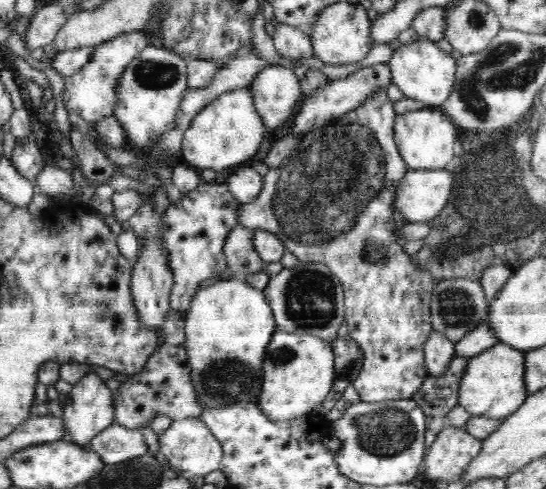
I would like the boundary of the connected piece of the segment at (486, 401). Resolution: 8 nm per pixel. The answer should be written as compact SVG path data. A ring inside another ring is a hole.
M500 342L471 357L459 384L458 405L473 416L487 416L489 419L510 416L529 395L525 386L525 363L526 351L515 350Z

